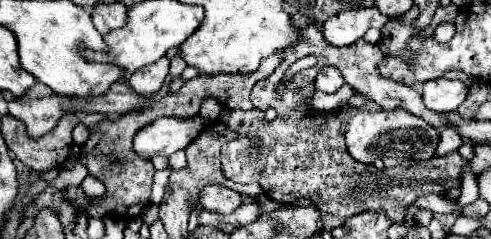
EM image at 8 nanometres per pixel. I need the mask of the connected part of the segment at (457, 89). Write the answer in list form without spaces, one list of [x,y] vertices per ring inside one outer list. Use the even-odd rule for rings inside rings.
[[[435,78],[423,84],[423,102],[429,110],[437,114],[453,112],[467,96],[467,86],[459,80]]]

